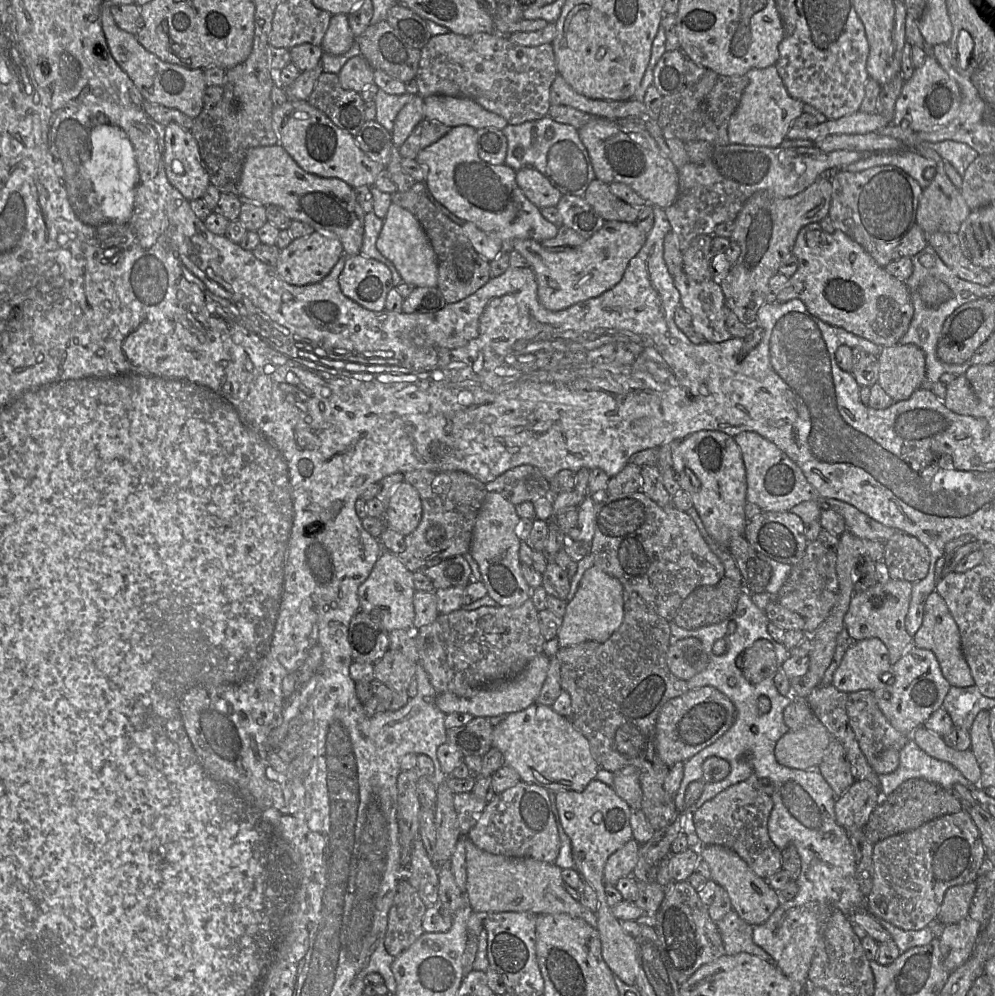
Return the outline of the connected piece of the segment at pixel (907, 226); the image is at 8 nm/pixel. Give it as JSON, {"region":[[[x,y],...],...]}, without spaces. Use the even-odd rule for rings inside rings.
{"region":[[[875,166],[859,172],[841,170],[833,180],[827,217],[834,228],[858,243],[882,268],[892,261],[892,252],[916,224],[923,189],[899,167]]]}

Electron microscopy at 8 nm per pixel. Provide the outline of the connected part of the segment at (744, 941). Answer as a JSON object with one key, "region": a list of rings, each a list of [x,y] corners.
{"region":[[[733,909],[716,922],[716,926],[722,939],[725,955],[743,952],[775,964],[771,956],[754,943],[753,926],[742,920]]]}

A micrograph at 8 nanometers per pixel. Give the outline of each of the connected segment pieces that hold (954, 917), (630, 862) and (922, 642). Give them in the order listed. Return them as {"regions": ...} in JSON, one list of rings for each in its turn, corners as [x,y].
{"regions":[[[[975,882],[950,887],[945,892],[936,919],[947,925],[967,917],[975,891]]],[[[633,838],[609,856],[604,866],[604,881],[615,886],[619,879],[632,876],[640,844]]],[[[933,591],[927,597],[921,627],[912,638],[914,647],[930,650],[934,653],[941,673],[950,686],[959,688],[974,686],[973,677],[962,654],[958,627],[945,601],[937,592]]]]}

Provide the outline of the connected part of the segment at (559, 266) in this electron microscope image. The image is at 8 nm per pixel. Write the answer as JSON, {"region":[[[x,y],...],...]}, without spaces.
{"region":[[[606,221],[602,228],[585,242],[568,251],[549,252],[532,239],[515,239],[506,246],[520,253],[534,271],[537,281],[537,295],[543,307],[550,311],[560,311],[576,303],[595,298],[613,288],[623,277],[630,260],[640,251],[646,239],[646,234],[634,223],[622,221]]]}

